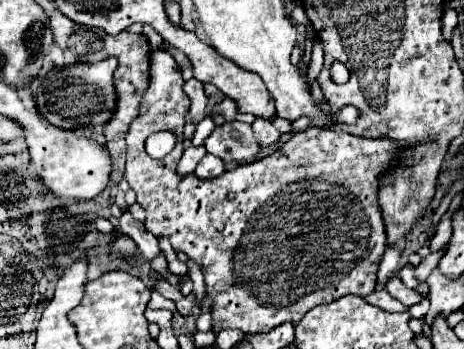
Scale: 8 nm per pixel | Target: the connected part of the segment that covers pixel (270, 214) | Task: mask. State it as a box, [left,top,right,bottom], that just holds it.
[126,51,400,333]

